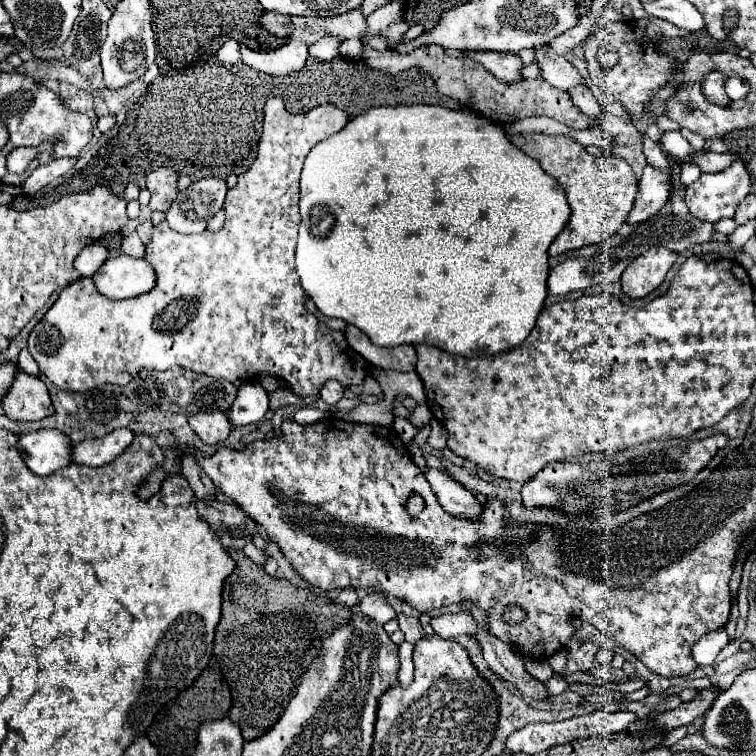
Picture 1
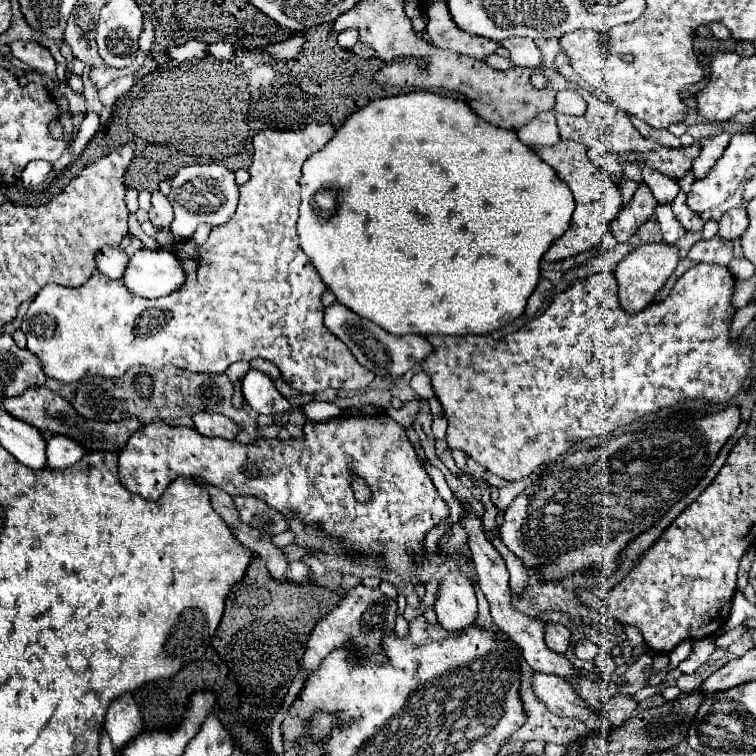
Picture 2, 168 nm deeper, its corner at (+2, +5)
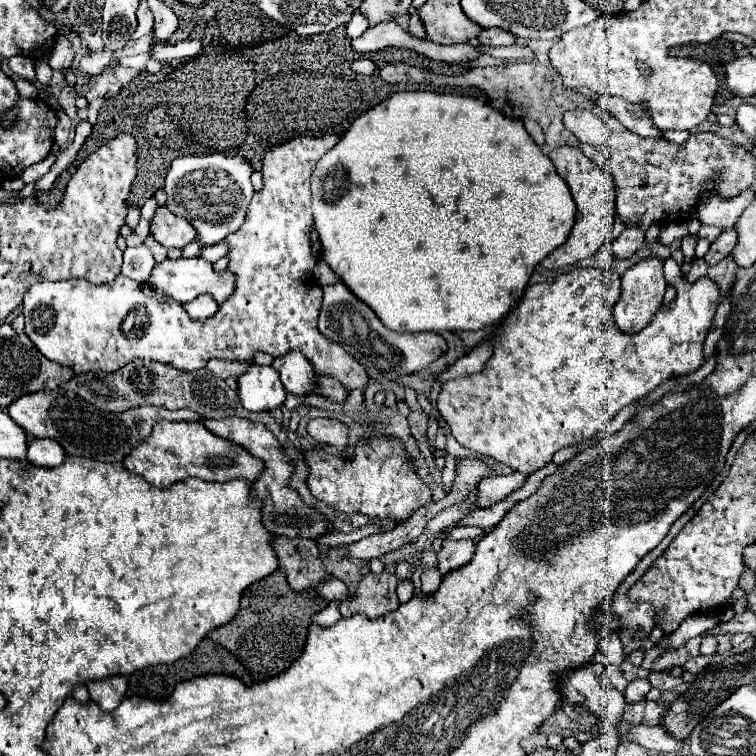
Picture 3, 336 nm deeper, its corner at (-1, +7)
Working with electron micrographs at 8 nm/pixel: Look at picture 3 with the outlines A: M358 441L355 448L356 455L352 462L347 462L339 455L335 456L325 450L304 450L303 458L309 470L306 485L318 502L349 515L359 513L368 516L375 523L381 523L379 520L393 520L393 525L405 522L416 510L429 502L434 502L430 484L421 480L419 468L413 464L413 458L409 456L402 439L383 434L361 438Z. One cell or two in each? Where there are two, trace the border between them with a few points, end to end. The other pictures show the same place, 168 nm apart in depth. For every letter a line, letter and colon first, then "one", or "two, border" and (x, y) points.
A: one

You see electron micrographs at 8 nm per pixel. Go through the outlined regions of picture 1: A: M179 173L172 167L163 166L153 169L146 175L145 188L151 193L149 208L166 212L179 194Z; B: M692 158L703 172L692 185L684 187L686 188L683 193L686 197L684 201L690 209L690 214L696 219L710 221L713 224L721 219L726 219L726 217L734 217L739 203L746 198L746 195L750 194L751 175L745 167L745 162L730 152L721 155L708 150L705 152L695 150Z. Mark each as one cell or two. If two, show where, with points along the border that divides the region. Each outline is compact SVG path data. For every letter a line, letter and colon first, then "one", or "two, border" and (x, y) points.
A: one
B: two, border (737, 158), (722, 170), (703, 172)

